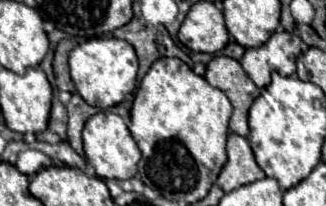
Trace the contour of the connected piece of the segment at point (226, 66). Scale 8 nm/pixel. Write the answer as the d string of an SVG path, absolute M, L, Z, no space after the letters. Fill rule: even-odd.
M216 55L206 67L206 81L224 91L230 99L234 113L230 117L230 131L242 137L248 135L248 109L260 95L260 89L244 73L242 65L226 55Z

